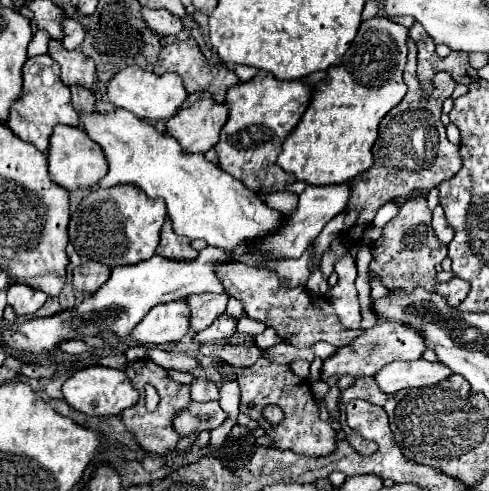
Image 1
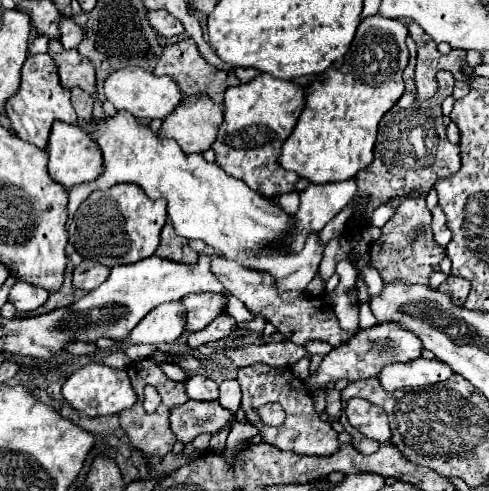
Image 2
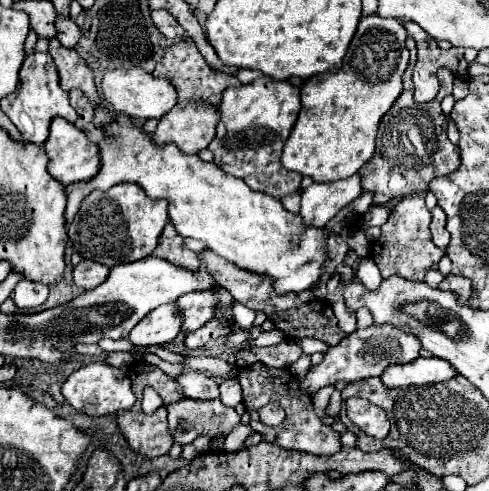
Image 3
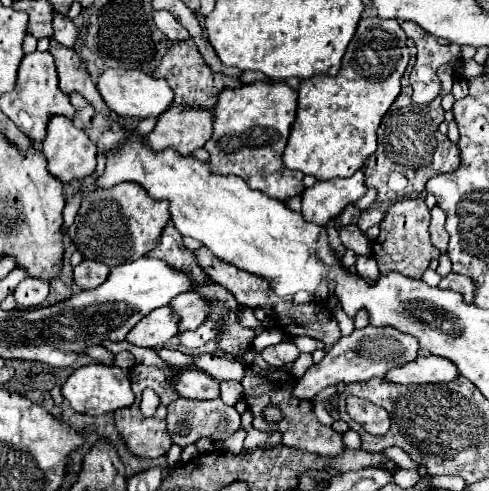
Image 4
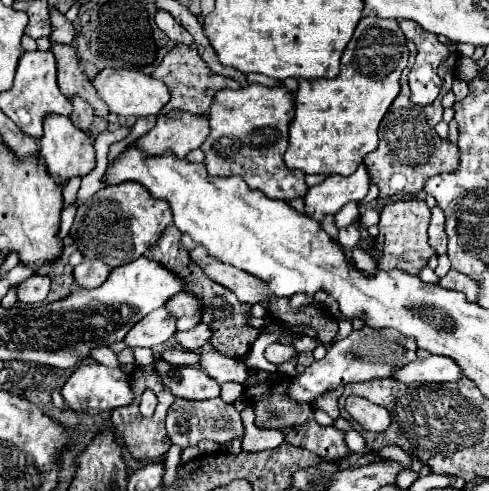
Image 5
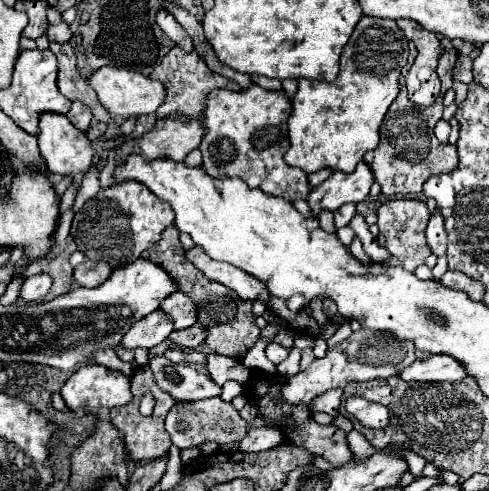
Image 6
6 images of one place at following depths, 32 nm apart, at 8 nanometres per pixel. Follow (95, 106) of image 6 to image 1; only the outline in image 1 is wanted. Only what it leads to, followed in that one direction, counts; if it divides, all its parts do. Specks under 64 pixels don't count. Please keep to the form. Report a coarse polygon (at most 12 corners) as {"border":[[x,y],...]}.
{"border":[[50,40],[48,54],[60,64],[66,86],[92,90],[94,62]]}

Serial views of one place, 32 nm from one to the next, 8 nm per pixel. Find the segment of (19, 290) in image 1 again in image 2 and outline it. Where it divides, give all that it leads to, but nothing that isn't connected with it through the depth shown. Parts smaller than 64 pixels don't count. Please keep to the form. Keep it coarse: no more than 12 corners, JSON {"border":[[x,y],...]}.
{"border":[[24,280],[16,282],[8,300],[18,314],[42,306],[48,290]]}

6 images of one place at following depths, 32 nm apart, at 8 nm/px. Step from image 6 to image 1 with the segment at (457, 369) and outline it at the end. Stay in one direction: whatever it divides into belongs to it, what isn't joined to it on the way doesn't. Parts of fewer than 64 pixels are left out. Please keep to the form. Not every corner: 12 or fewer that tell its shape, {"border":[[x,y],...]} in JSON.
{"border":[[424,358],[392,362],[376,374],[392,394],[442,382],[450,368]]}

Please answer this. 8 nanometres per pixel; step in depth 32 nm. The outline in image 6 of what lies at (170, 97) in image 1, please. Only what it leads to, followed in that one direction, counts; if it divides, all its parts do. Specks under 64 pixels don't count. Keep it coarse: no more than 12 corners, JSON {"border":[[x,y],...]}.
{"border":[[104,66],[86,76],[116,118],[152,114],[164,86]]}

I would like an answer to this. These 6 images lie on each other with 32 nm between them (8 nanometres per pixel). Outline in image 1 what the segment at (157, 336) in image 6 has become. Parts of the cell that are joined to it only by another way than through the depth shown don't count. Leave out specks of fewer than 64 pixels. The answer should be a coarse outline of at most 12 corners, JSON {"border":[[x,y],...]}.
{"border":[[184,300],[158,304],[132,330],[142,344],[188,332]]}

